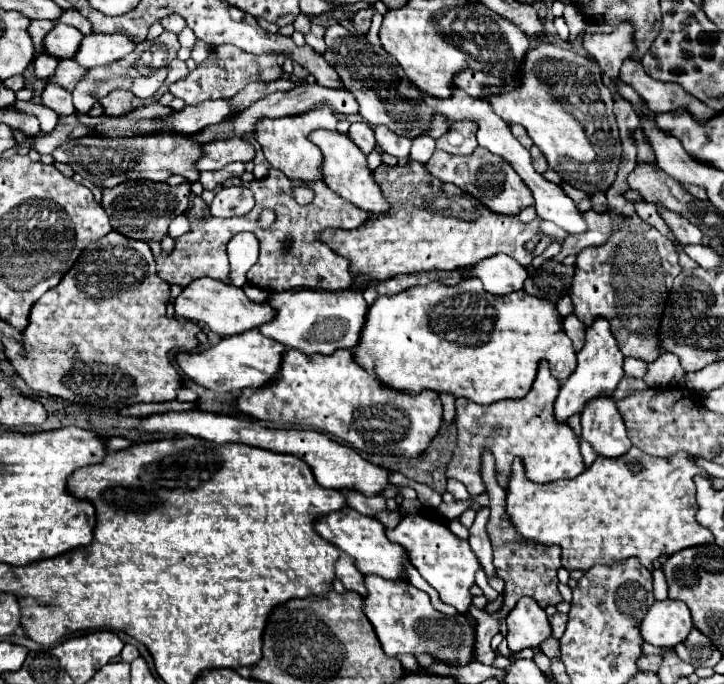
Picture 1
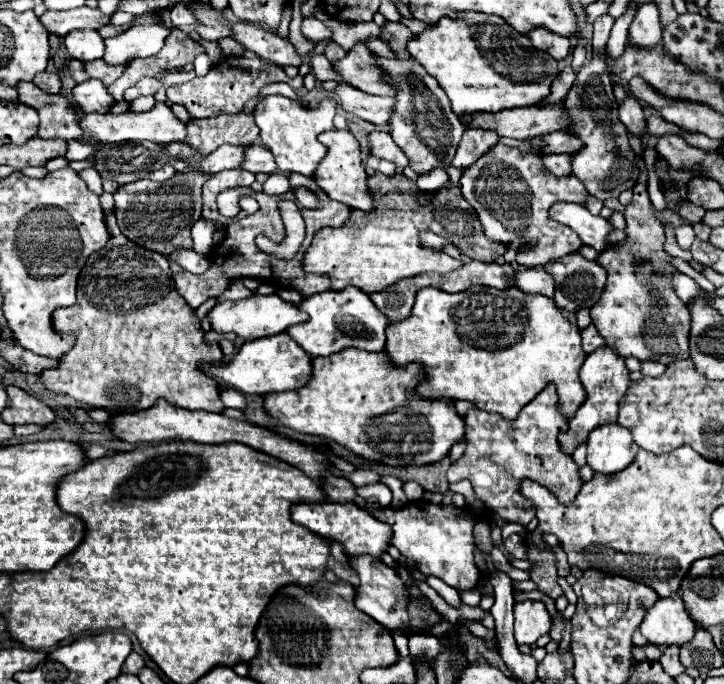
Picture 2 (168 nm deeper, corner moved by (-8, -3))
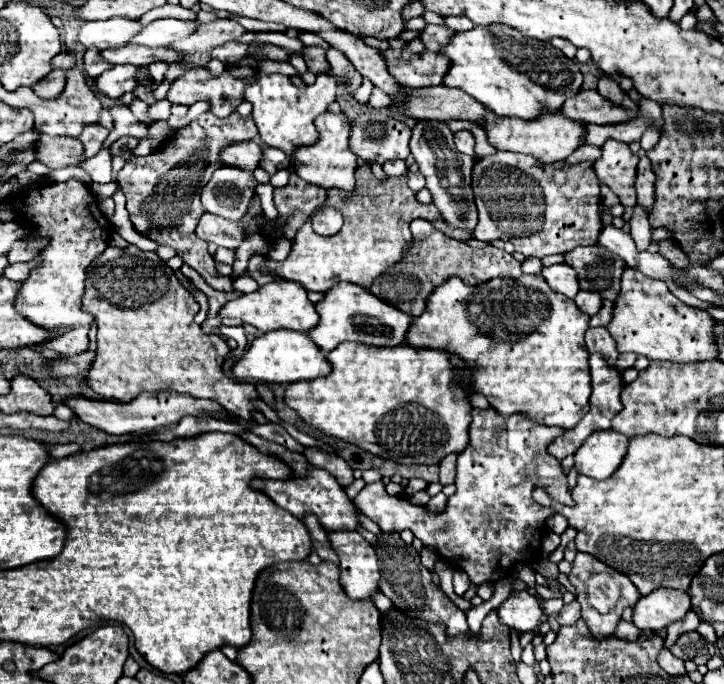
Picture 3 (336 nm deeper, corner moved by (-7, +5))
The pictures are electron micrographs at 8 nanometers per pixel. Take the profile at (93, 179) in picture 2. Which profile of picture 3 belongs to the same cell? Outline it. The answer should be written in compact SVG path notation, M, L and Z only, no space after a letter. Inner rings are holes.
M110 182L110 184L92 184L92 186L90 186L90 190L92 190L92 192L96 194L96 198L100 198L100 200L114 196L114 192L116 192L118 188L120 188L118 182Z

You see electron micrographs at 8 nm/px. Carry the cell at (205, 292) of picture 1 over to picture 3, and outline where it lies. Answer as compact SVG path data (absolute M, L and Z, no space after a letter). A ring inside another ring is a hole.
M276 280L252 294L244 294L236 300L230 300L222 310L220 316L226 318L240 318L244 324L250 324L258 328L260 332L272 332L272 330L296 330L296 332L308 332L312 330L320 316L314 308L314 304L308 300L308 292L298 282L286 282Z

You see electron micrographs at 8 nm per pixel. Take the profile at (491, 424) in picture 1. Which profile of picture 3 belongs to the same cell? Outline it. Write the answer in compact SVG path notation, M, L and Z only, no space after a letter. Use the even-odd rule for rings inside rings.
M494 408L472 410L470 444L458 456L456 492L448 498L448 506L440 514L430 514L424 506L414 506L406 496L390 496L386 484L366 484L354 504L374 520L384 532L402 532L410 528L424 546L432 546L452 566L464 570L472 582L496 582L502 576L492 576L496 570L504 574L514 566L536 560L542 544L546 520L556 512L542 507L542 512L532 510L534 488L544 488L552 500L572 504L572 496L562 472L560 460L548 454L548 444L562 436L562 428L532 424L522 414L500 416Z

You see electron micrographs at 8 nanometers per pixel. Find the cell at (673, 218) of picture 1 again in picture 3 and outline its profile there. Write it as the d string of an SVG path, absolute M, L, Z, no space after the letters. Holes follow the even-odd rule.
M602 76L602 78L598 80L598 92L600 92L604 98L608 98L608 100L612 100L612 102L616 102L616 104L620 104L622 98L624 98L624 92L620 90L618 82L612 80L612 78L608 78L608 76Z

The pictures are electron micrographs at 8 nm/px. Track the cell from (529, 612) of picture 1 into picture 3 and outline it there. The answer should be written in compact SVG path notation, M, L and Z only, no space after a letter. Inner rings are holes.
M512 592L512 596L508 596L498 606L500 622L518 632L528 632L534 626L538 626L540 616L542 616L542 608L536 596L528 592Z

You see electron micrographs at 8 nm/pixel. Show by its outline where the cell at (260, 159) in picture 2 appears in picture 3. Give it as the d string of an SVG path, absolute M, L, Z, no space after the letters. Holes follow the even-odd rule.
M266 148L264 150L264 160L262 160L260 166L272 176L282 168L290 168L292 166L292 156L288 156L286 152L280 152L278 148Z

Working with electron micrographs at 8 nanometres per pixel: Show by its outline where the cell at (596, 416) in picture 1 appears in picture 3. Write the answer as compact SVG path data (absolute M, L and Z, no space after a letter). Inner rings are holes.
M614 430L594 432L574 454L574 468L594 480L610 478L620 466L628 448L628 438Z

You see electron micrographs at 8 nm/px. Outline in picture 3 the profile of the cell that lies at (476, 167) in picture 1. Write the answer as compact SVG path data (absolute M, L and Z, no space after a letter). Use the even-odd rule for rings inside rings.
M498 152L494 156L494 164L490 164L488 160L480 160L476 164L472 188L474 188L478 216L480 216L480 222L472 234L476 240L512 242L516 252L522 252L526 258L566 254L576 246L590 246L598 242L598 234L602 230L600 182L598 182L592 162L540 164L532 156L524 156L516 152ZM486 176L498 176L498 178L494 178L494 182L486 182Z

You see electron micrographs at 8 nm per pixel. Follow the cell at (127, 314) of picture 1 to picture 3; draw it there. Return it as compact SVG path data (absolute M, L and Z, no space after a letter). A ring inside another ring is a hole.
M130 246L128 250L106 248L104 254L88 270L82 308L84 312L90 312L98 324L98 348L96 348L98 356L86 376L86 382L94 392L104 396L106 400L130 402L144 390L148 392L172 390L178 394L188 394L192 398L216 400L224 408L222 420L226 422L236 422L236 424L254 422L252 412L256 410L256 406L252 404L252 400L260 398L254 384L238 380L232 382L232 378L226 378L222 366L230 352L228 344L214 334L204 334L202 328L194 322L194 316L200 310L198 302L178 282L174 270L168 268L166 262L162 262L156 252L142 252L136 246Z

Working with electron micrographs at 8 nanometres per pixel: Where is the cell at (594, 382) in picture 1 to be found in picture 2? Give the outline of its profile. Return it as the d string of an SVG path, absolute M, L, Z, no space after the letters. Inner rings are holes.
M603 346L595 350L593 354L587 356L585 364L581 366L581 382L585 388L585 402L577 408L575 416L569 420L569 430L559 436L559 444L567 454L573 454L573 450L587 440L589 432L601 424L615 422L617 420L617 410L619 410L619 400L625 396L629 388L629 370L625 366L625 358L619 356L613 348Z

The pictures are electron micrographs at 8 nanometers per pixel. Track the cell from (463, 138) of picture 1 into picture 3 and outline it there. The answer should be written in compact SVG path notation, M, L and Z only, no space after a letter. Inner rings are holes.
M460 130L460 132L454 132L454 142L456 142L456 148L462 152L462 154L474 154L474 136L468 132L468 130Z

